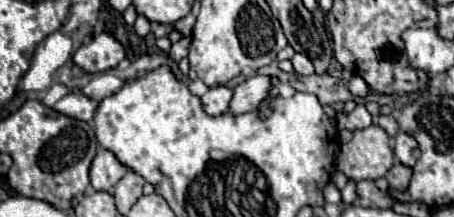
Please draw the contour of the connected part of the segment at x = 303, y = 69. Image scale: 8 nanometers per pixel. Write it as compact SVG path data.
M296 52L290 62L294 64L294 70L296 70L298 74L314 74L314 66L312 66L312 62L310 62L308 56L302 56L302 54Z

